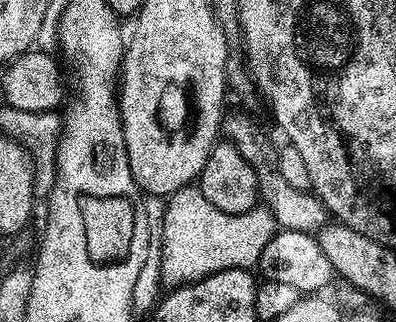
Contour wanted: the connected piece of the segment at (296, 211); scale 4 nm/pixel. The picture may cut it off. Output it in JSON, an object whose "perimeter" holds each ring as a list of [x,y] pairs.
{"perimeter":[[[235,113],[232,117],[230,114],[225,121],[225,137],[235,144],[255,168],[255,174],[259,177],[259,195],[262,204],[275,216],[276,226],[280,230],[288,229],[315,235],[328,224],[328,211],[314,192],[289,187],[289,182],[282,177],[279,170],[279,149],[263,134],[263,129],[257,122],[250,121],[243,113]]]}

